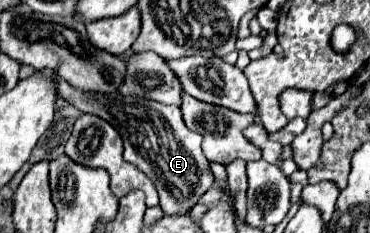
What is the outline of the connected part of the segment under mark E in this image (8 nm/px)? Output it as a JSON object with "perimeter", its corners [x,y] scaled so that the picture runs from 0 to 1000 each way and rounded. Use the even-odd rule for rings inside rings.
{"perimeter":[[[181,343],[154,352],[154,403],[197,446],[219,481],[241,481],[257,498],[273,498],[278,515],[300,524],[327,575],[332,618],[349,627],[332,644],[332,678],[349,704],[365,704],[381,738],[408,738],[408,781],[430,781],[419,798],[430,833],[430,884],[457,927],[495,927],[511,918],[511,901],[538,867],[538,850],[570,807],[576,747],[565,730],[559,678],[543,652],[543,584],[532,567],[516,567],[489,506],[489,481],[478,455],[430,446],[397,421],[365,421],[365,412],[327,412],[316,395],[305,403],[273,403],[273,395],[230,395],[214,378],[197,378]]]}

